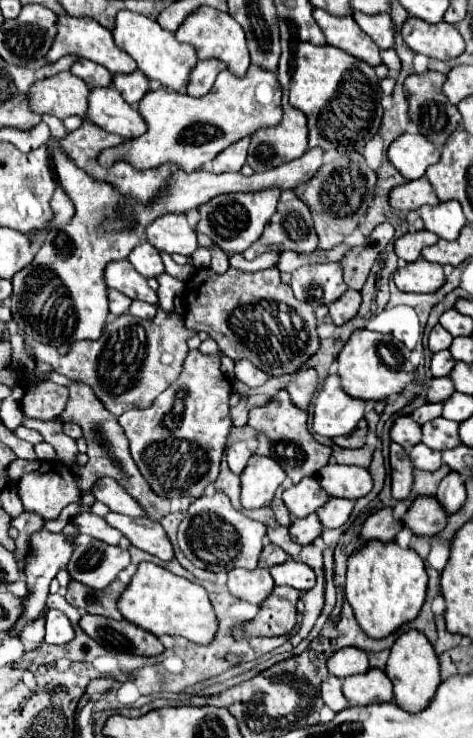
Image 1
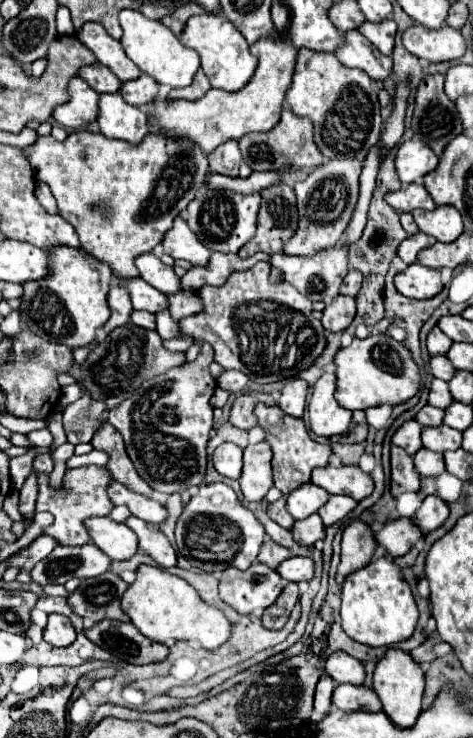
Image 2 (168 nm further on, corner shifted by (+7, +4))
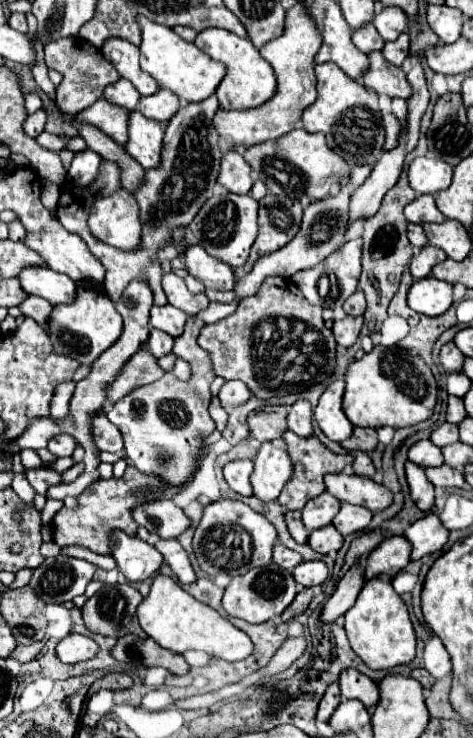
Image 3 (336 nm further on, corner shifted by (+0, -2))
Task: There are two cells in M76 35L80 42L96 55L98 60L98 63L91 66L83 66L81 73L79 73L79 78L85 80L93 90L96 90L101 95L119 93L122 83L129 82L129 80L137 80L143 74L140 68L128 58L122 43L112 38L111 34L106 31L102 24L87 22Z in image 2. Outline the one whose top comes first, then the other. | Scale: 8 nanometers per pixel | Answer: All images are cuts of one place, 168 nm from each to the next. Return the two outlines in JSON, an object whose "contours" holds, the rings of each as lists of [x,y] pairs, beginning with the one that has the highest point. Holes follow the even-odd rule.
{"contours":[[[[87,22],[76,35],[80,42],[96,55],[98,63],[107,66],[123,83],[137,80],[143,74],[128,58],[122,43],[112,38],[102,24]]],[[[100,63],[83,66],[79,78],[85,80],[93,90],[101,95],[119,93],[119,88],[122,87],[123,83],[107,66]]]]}

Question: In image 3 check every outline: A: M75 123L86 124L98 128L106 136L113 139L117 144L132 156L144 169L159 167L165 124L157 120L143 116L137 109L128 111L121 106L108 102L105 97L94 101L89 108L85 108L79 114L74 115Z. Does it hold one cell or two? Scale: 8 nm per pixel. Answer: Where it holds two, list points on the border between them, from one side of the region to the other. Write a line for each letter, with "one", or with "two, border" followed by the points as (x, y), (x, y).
A: two, border (129, 111), (127, 114), (127, 138), (121, 144)

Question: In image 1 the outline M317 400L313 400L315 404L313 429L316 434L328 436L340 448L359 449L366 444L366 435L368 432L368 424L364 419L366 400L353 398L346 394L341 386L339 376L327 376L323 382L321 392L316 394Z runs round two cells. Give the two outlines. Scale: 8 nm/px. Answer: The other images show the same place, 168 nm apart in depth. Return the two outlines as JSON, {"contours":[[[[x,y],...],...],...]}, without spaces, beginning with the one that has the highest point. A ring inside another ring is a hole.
{"contours":[[[[327,376],[321,392],[316,394],[313,429],[316,434],[328,438],[352,434],[357,423],[364,419],[366,400],[346,394],[339,376]]],[[[361,419],[361,421],[357,423],[357,427],[355,427],[352,434],[348,434],[348,436],[333,437],[332,441],[337,446],[340,446],[340,448],[359,449],[366,444],[367,426],[368,424],[365,419]]]]}

